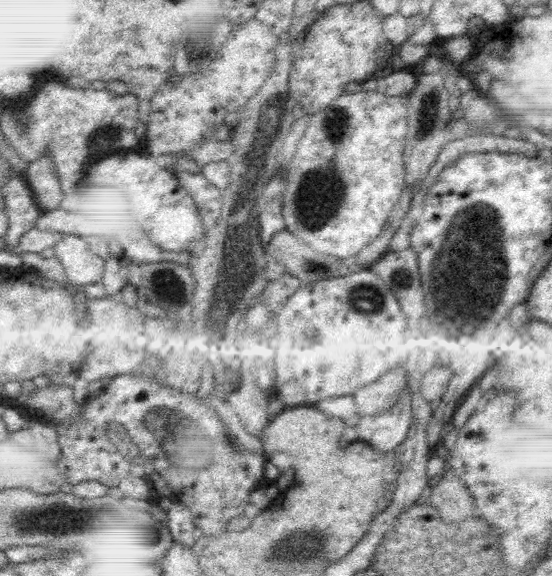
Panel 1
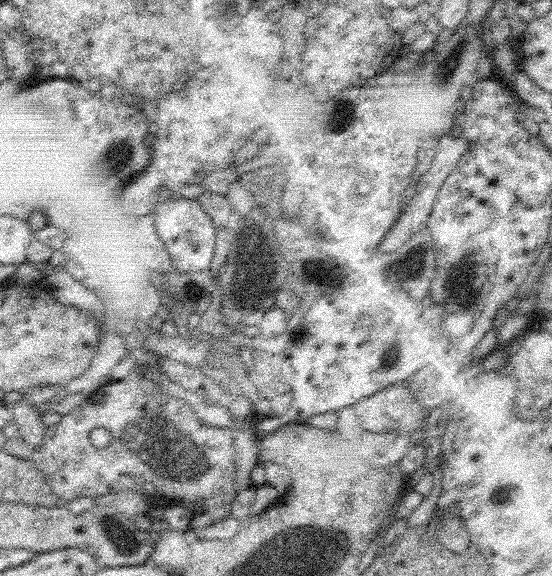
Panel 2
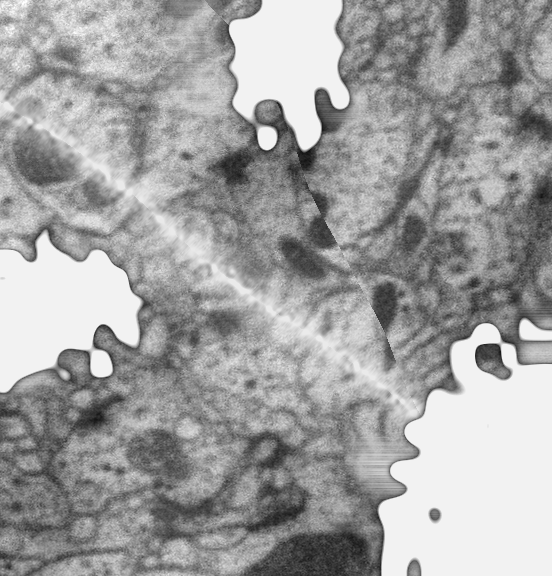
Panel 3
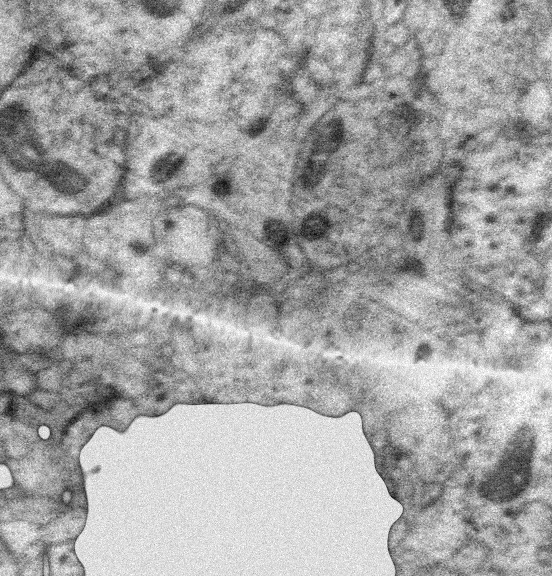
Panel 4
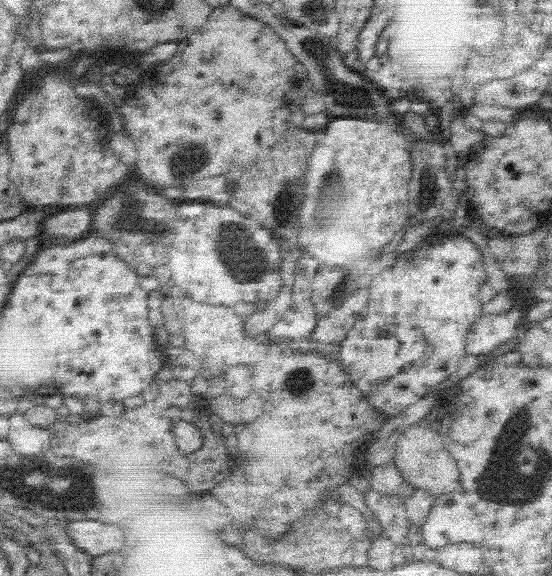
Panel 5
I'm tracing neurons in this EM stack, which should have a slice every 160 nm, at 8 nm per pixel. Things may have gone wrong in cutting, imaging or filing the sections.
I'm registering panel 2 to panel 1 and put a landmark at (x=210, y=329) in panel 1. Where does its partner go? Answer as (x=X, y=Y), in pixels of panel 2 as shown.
(x=225, y=333)

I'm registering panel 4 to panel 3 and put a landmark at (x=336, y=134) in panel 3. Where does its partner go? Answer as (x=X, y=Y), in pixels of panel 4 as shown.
(x=340, y=150)

